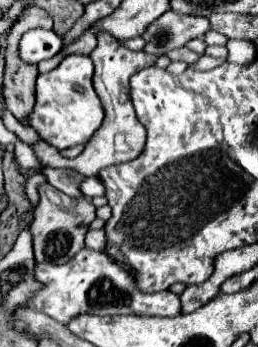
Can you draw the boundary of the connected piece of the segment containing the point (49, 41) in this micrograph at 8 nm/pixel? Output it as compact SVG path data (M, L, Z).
M36 28L36 30L28 30L18 44L18 52L20 58L28 64L38 64L42 60L52 58L54 54L60 52L62 40L54 30L44 30L44 28Z

